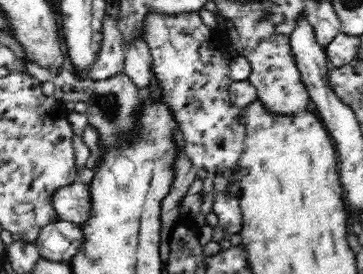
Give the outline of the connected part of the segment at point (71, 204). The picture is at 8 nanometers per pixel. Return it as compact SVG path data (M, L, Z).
M73 182L65 186L54 193L53 205L62 221L82 226L91 217L90 185Z

